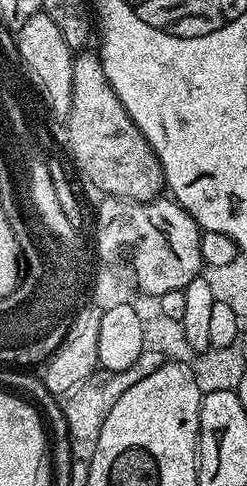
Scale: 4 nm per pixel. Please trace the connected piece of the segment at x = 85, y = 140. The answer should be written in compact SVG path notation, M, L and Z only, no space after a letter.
M79 53L73 64L72 108L66 117L71 161L103 195L150 202L165 189L163 166L108 84L101 57L88 53Z

